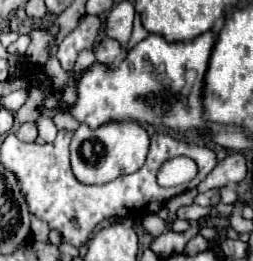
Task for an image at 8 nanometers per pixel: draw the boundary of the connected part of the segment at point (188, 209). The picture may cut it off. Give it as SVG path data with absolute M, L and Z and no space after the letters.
M193 203L192 205L181 207L178 210L177 216L188 221L198 221L207 216L211 210L218 209L217 207L218 206L212 208L207 206L203 208L202 206Z

